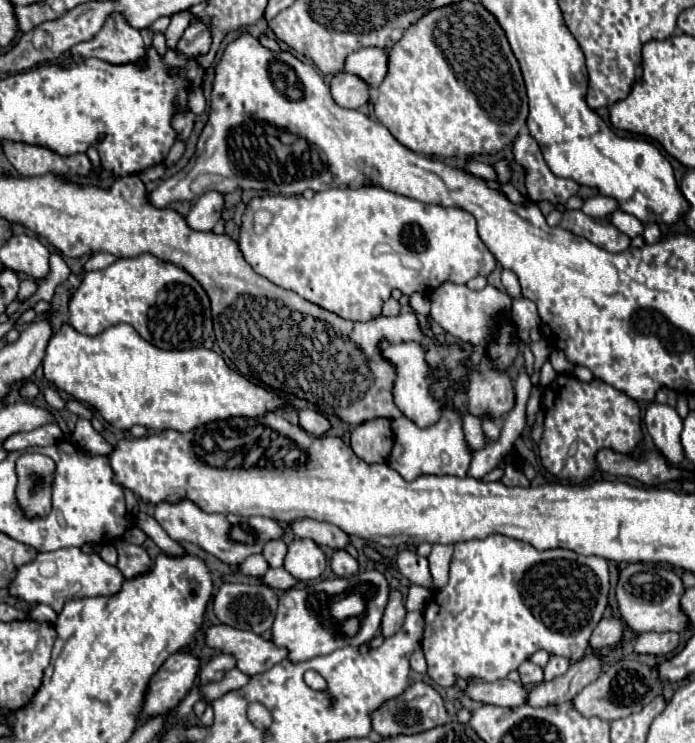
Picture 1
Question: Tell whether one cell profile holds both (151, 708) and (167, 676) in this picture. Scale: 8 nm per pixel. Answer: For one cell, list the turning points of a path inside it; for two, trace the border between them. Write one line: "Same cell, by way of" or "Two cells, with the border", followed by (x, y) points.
Same cell, by way of (154, 689)

